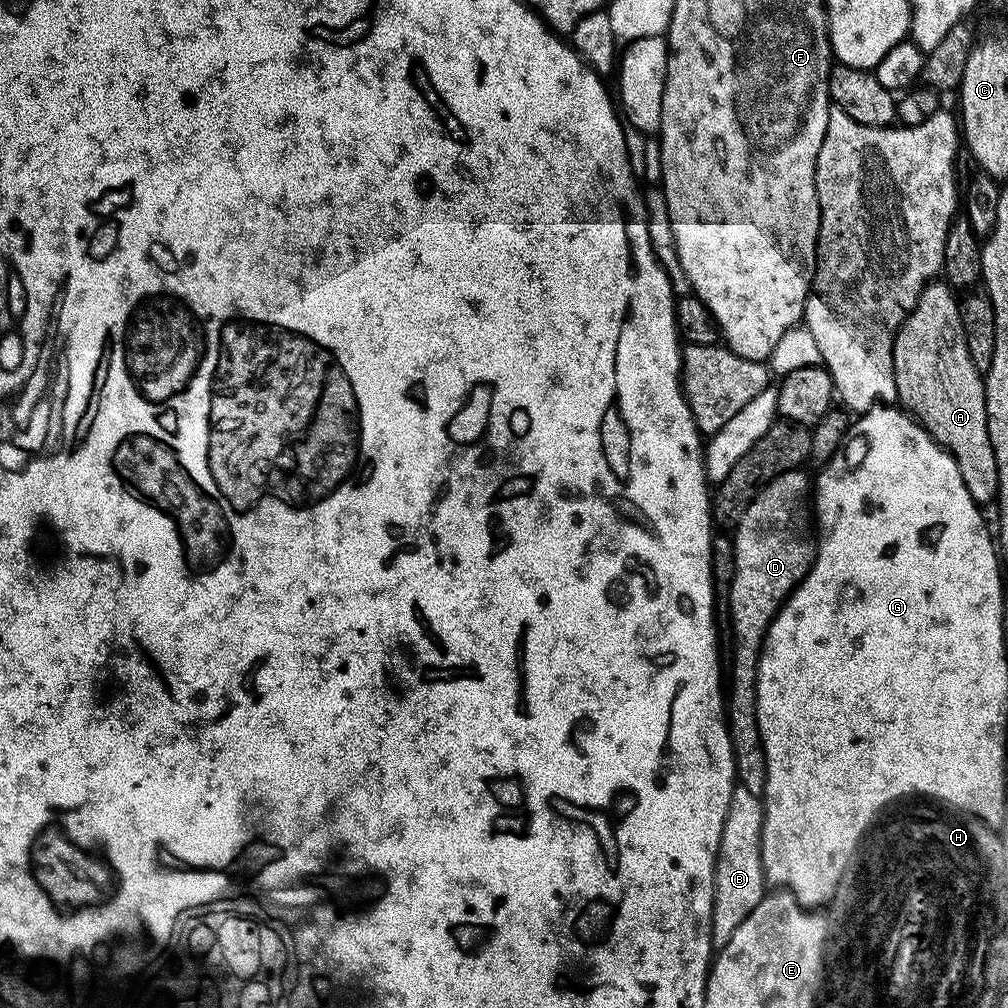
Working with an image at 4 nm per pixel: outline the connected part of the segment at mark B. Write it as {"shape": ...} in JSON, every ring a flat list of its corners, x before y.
{"shape":[[739,784,731,795,722,840,715,864,714,910,711,916,711,936,715,949,722,949,733,937,733,931,745,921,766,895,764,866,761,864,760,836,764,824,764,805,761,797]]}

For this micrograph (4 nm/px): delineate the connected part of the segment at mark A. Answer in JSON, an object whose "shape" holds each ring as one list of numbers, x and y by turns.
{"shape":[[947,283,927,284,914,310,904,319,904,325,898,330,894,342,894,378,896,399,902,405,903,411,911,414,940,447,948,450,954,462,958,462,958,470,962,470,962,482,966,482,970,498,974,498,981,506,993,503,998,490,998,466,994,462,994,446,990,446,990,434,986,426,984,376,970,358,970,350,966,346,966,336,962,330,960,300]]}

